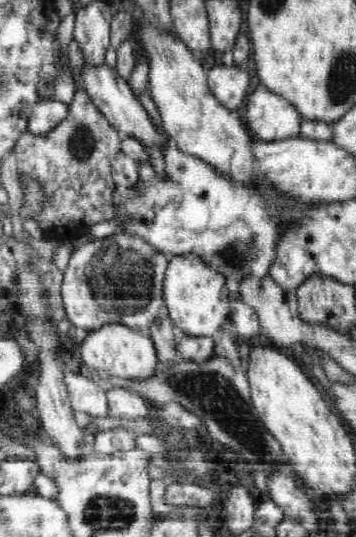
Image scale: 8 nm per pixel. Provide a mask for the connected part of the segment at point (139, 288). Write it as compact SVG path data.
M118 235L80 241L63 274L61 291L66 318L86 331L111 325L144 331L165 308L163 284L169 260L133 237Z

